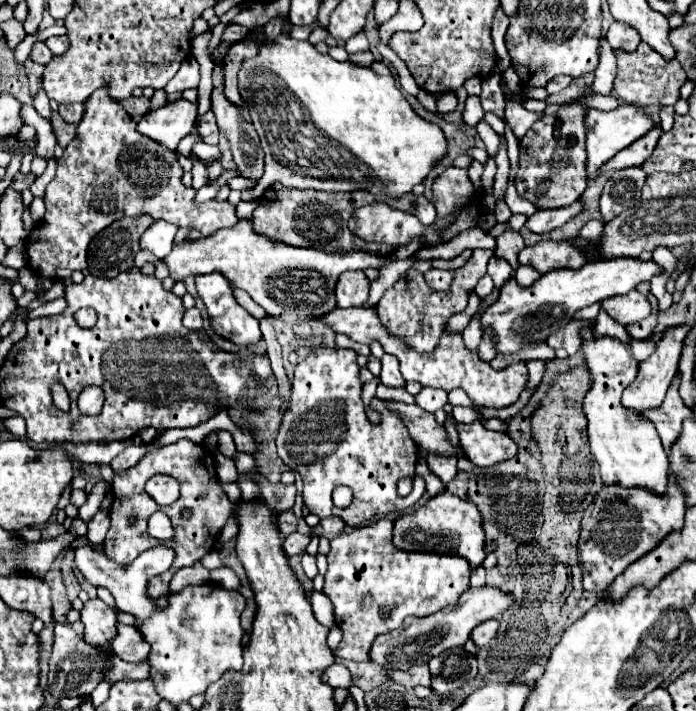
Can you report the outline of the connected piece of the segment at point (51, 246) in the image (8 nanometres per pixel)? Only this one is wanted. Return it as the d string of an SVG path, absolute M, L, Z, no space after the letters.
M108 85L96 89L96 93L92 93L92 97L88 97L84 105L86 109L76 129L76 139L72 139L70 145L64 149L56 177L46 187L46 195L44 195L46 215L30 231L26 239L28 265L38 277L62 281L62 279L70 279L72 271L76 269L86 271L90 241L104 227L108 227L112 221L120 217L138 217L146 213L152 219L166 219L168 223L174 223L178 227L192 227L202 235L236 225L240 221L236 215L236 205L232 205L228 199L226 201L210 199L204 203L194 203L196 191L192 187L184 187L182 167L178 165L176 155L136 131L136 121L124 111L120 101L110 97Z

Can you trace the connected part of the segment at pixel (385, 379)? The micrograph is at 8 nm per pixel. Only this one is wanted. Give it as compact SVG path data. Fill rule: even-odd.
M384 355L380 361L382 361L380 381L382 381L386 387L404 389L404 387L406 387L406 381L404 381L404 377L400 377L400 367L398 367L396 357L392 357L392 355Z

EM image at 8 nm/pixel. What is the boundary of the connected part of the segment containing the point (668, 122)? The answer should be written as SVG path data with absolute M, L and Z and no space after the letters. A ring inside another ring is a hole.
M666 106L659 112L660 125L663 132L668 132L674 123L674 109L672 106Z

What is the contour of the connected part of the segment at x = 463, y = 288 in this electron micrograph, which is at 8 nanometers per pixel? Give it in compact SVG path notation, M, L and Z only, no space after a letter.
M474 249L468 263L454 271L454 281L452 281L450 289L440 291L440 293L434 289L428 289L422 273L406 271L394 283L394 287L390 287L382 295L382 299L378 303L378 317L380 317L382 325L388 329L388 333L396 333L396 337L400 337L410 349L420 351L420 353L432 353L432 349L436 347L436 343L440 341L440 337L444 333L446 319L450 319L454 313L460 313L466 309L468 291L472 291L476 281L486 275L486 265L492 255L494 253L490 249Z

